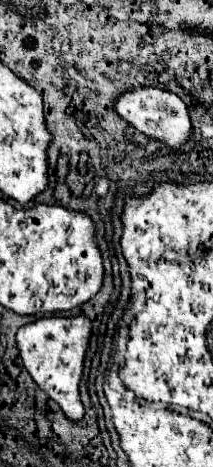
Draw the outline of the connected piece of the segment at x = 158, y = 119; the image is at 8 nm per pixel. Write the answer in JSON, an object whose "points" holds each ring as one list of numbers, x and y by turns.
{"points":[[138,87,124,91,114,103,112,111,122,117,130,127,144,133,148,139,162,141,172,149,180,149,192,137,192,119,188,113,188,105,172,91,156,89,156,87]]}

